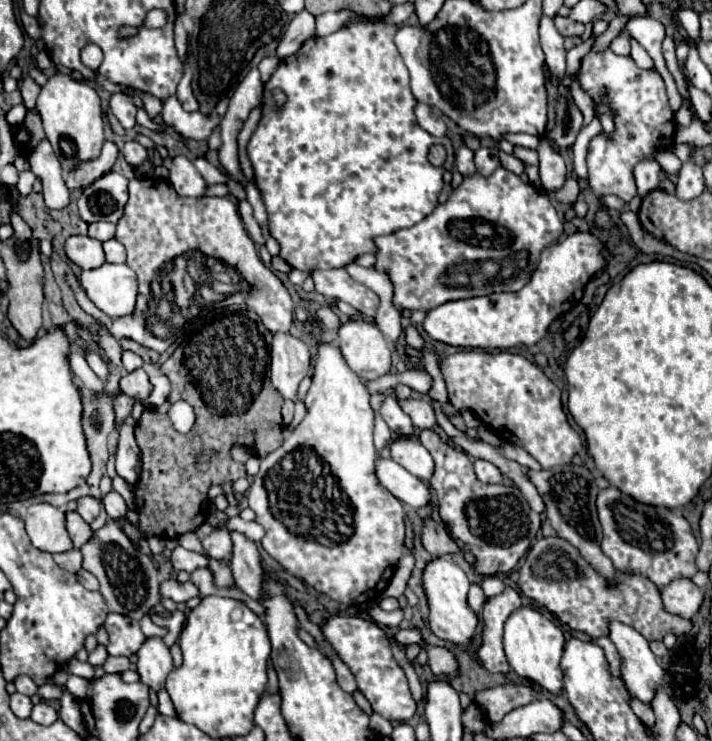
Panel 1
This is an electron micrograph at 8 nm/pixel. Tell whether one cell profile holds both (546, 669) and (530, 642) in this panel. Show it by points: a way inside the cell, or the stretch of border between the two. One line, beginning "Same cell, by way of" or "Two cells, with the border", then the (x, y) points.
Same cell, by way of (534, 666)

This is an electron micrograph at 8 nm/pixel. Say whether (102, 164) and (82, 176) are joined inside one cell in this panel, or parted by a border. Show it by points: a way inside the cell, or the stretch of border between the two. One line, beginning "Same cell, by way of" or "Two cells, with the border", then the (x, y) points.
Same cell, by way of (92, 173)

